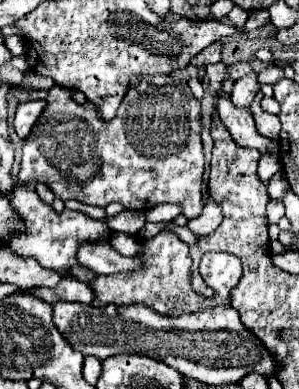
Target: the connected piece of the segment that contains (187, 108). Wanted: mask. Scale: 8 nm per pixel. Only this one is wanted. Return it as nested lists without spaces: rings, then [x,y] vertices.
[[[140,80],[136,86],[130,86],[126,96],[122,98],[120,102],[120,108],[118,108],[118,114],[114,120],[110,122],[102,122],[100,120],[100,114],[94,106],[94,102],[86,102],[86,104],[76,104],[72,100],[72,90],[66,90],[62,86],[56,86],[48,92],[48,98],[46,98],[46,108],[44,112],[40,114],[40,118],[36,120],[30,136],[24,140],[24,146],[22,146],[22,164],[20,164],[20,172],[18,172],[18,178],[22,184],[46,184],[54,196],[58,196],[60,200],[78,200],[82,204],[90,204],[90,206],[102,206],[106,208],[108,204],[112,202],[120,202],[126,210],[150,210],[158,204],[164,204],[164,202],[174,202],[174,204],[180,204],[184,208],[184,214],[189,220],[192,218],[198,218],[202,214],[202,192],[200,192],[200,186],[202,186],[202,174],[204,174],[204,152],[202,152],[202,140],[200,140],[200,128],[202,128],[202,122],[200,122],[200,102],[192,96],[190,92],[190,86],[186,82],[180,82],[180,84],[162,84],[162,86],[156,86],[152,84],[150,80]]]

